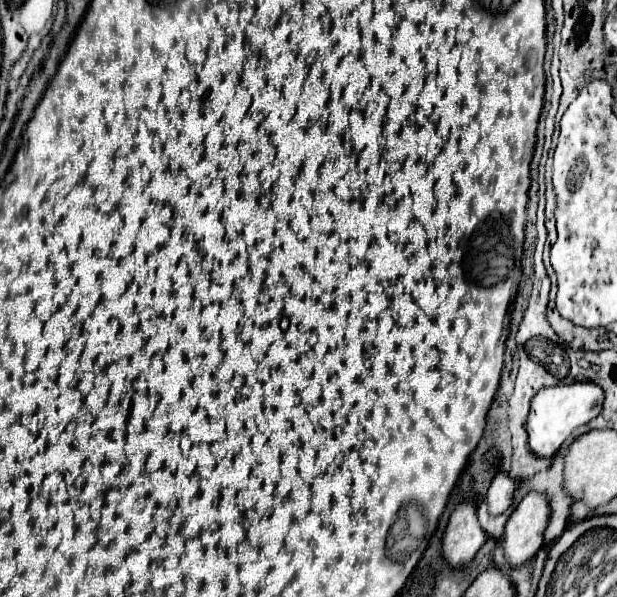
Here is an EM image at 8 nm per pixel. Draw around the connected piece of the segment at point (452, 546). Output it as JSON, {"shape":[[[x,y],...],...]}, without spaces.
{"shape":[[[460,503],[450,515],[444,539],[442,553],[450,567],[468,565],[478,549],[486,543],[486,533],[478,523],[476,507],[472,503]]]}

